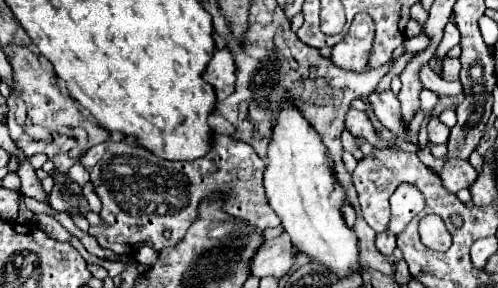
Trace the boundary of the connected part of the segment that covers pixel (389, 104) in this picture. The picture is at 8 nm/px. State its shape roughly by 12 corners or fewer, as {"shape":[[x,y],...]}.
{"shape":[[392,90],[368,94],[380,124],[408,142],[400,102]]}

